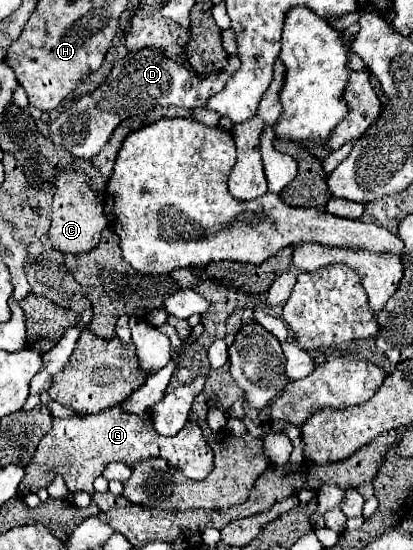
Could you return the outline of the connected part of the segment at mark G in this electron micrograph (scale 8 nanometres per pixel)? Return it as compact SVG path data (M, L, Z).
M115 405L103 413L89 417L73 415L67 419L55 419L51 431L45 433L45 437L37 445L31 463L25 467L21 485L35 493L41 487L49 487L49 481L53 481L53 477L63 477L69 491L87 491L89 495L93 495L93 481L103 473L103 467L107 463L119 461L133 467L135 463L151 457L163 457L171 461L171 465L181 469L189 479L205 479L213 471L213 451L205 443L201 427L197 423L187 421L181 433L163 437L155 431L151 413L135 415L123 411L121 405Z

